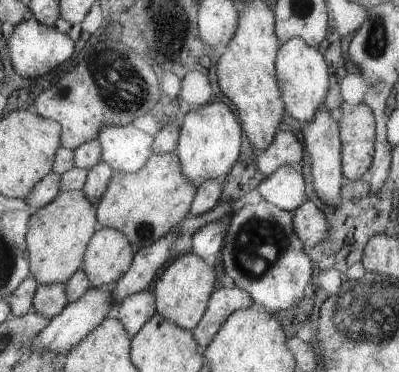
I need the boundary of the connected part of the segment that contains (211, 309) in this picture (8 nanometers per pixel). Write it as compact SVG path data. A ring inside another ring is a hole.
M217 288L215 294L211 294L211 302L207 302L207 314L203 314L203 322L199 322L195 330L191 330L191 336L195 338L199 350L203 350L207 342L215 338L215 334L219 334L223 322L227 322L227 318L231 318L235 310L247 308L253 308L253 300L251 296L247 296L247 292L239 288Z

